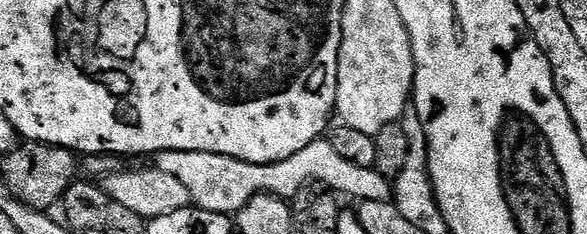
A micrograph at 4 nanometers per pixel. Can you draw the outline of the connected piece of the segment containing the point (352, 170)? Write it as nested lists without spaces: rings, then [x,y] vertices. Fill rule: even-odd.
[[[326,140],[306,144],[302,152],[274,164],[250,164],[225,154],[194,152],[193,150],[164,150],[154,158],[155,169],[176,177],[190,192],[193,203],[201,210],[236,216],[247,202],[259,194],[271,194],[291,200],[303,186],[319,184],[337,195],[349,194],[360,202],[386,202],[393,197],[394,186],[374,168],[358,168],[350,164]]]

